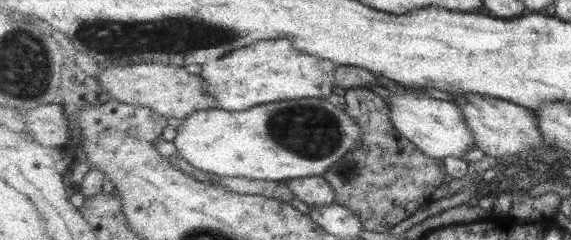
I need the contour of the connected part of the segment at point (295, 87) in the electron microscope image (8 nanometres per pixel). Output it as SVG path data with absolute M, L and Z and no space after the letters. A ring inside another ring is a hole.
M261 40L230 54L219 60L208 61L201 72L207 92L217 99L219 108L223 110L243 112L257 105L281 100L325 99L338 91L334 76L338 65L296 50L293 40Z

